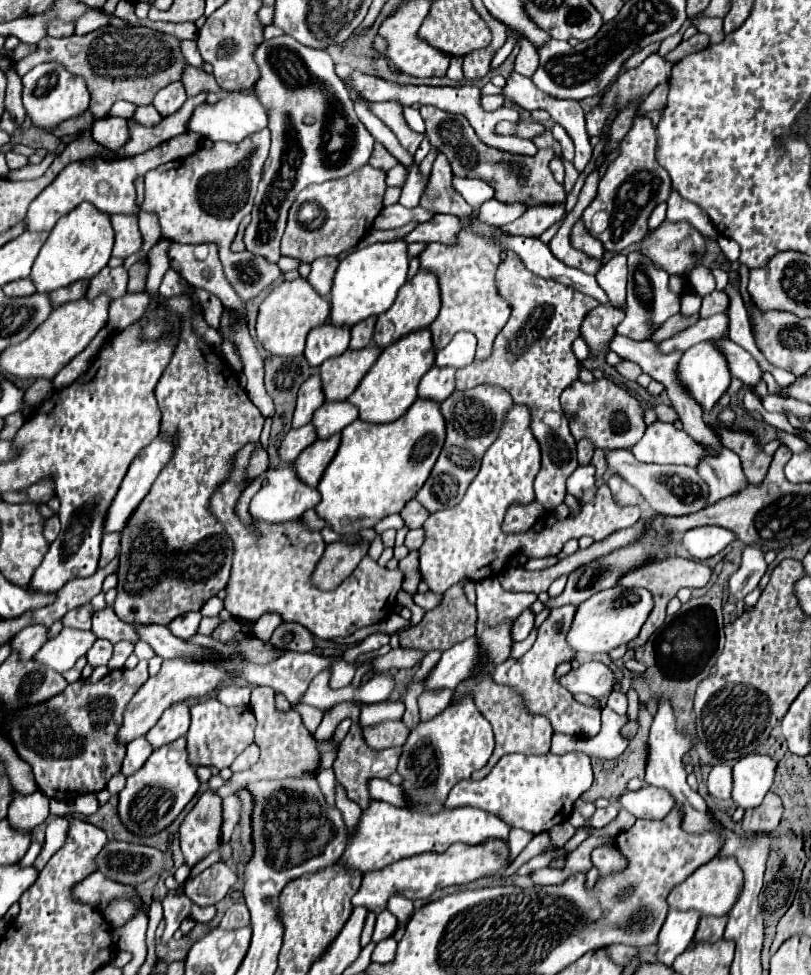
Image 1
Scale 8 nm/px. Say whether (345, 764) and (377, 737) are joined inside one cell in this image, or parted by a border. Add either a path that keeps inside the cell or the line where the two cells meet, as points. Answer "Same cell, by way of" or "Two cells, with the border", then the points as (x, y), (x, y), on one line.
Two cells, with the border (362, 729), (365, 742), (370, 747), (373, 747), (375, 750), (379, 751), (390, 747), (402, 747)

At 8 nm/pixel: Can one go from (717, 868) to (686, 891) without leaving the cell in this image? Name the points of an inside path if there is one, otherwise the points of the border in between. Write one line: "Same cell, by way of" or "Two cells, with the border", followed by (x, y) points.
Same cell, by way of (692, 891)

